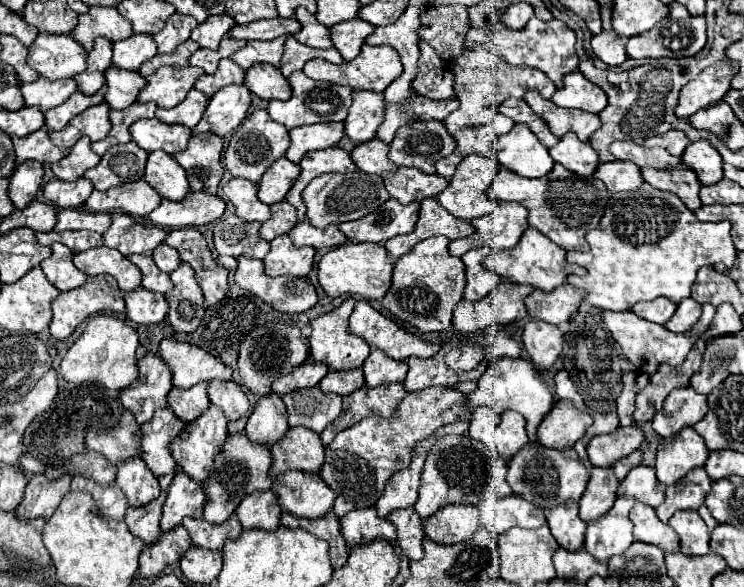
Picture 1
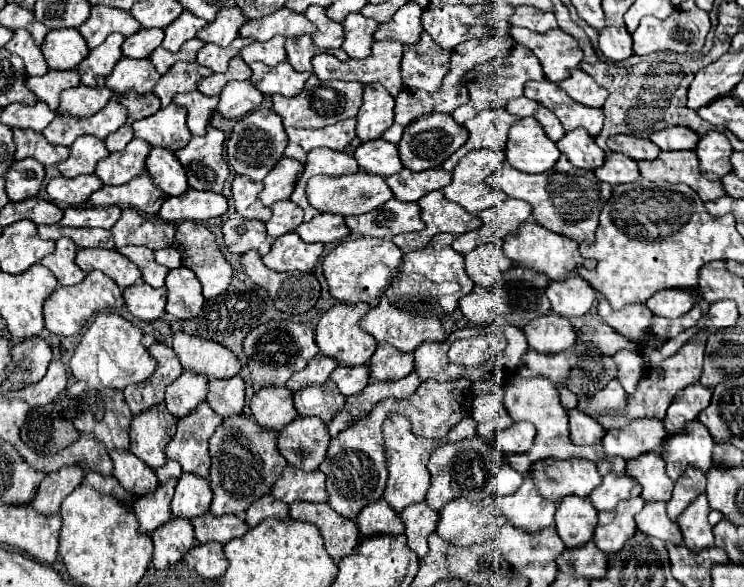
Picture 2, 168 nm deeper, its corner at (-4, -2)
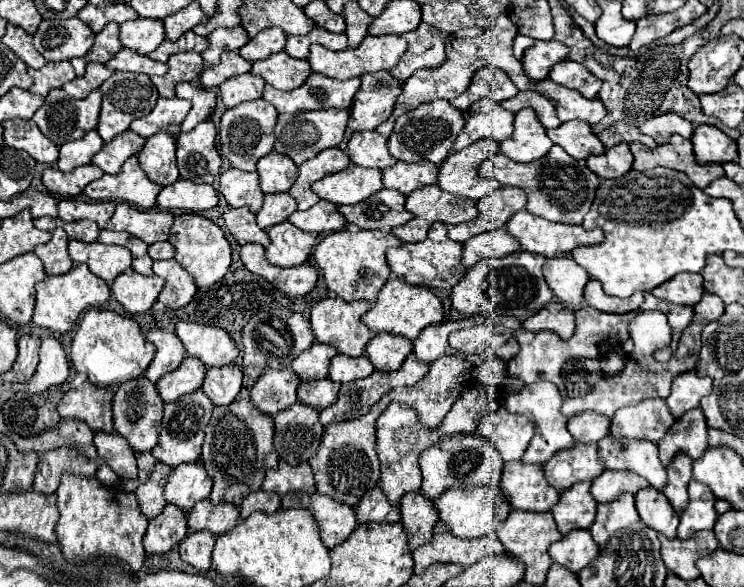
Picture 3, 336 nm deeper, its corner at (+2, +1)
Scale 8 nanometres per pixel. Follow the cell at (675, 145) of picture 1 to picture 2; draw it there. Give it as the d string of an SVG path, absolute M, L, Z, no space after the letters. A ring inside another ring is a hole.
M668 126L660 132L650 134L650 140L662 150L694 150L698 138L700 136L686 126Z

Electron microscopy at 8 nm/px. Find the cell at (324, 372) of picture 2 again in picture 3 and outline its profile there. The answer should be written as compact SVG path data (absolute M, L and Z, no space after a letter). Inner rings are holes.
M314 343L308 351L304 351L302 355L298 355L292 361L292 369L294 373L302 379L302 381L312 381L312 379L326 379L328 377L328 367L332 357L338 351L332 345L320 345Z

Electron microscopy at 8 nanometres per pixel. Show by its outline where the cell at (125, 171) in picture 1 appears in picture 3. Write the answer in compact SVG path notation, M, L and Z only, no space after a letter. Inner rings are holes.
M124 131L124 135L116 135L116 139L112 139L110 143L106 143L92 159L92 163L96 167L100 167L104 173L120 173L124 161L132 155L138 155L144 147L146 139L132 133L132 131Z

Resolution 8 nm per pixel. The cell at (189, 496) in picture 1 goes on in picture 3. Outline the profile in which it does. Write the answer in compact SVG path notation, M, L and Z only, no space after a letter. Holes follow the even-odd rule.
M184 463L172 469L164 497L168 503L180 507L182 511L190 511L198 501L210 497L212 479L206 475L202 463Z

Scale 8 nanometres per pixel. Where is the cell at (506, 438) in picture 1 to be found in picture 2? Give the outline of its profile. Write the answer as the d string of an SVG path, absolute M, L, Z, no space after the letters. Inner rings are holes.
M514 422L506 430L496 432L496 444L504 454L524 454L532 448L536 430L530 422Z

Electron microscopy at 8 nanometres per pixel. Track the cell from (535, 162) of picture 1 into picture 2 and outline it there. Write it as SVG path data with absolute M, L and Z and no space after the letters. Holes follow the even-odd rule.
M530 116L518 120L510 128L506 158L516 170L528 174L540 174L556 164L560 152L556 144L544 134L536 118Z

